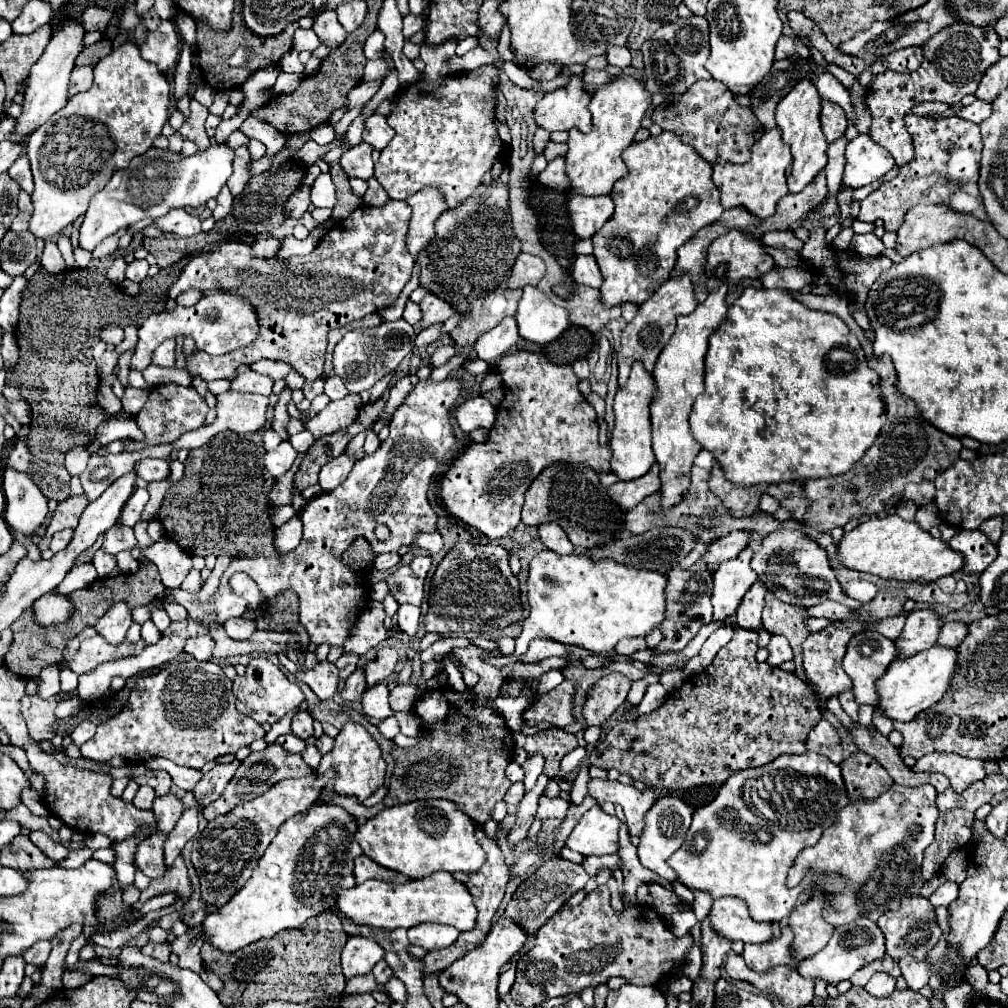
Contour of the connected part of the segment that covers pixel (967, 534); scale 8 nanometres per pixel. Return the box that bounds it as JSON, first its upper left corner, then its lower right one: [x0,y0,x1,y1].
[949,529,997,573]

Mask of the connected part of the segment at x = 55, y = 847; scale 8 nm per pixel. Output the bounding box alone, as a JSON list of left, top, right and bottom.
[29,831,69,861]

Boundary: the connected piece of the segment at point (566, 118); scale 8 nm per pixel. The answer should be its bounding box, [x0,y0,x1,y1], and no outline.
[535,75,591,133]

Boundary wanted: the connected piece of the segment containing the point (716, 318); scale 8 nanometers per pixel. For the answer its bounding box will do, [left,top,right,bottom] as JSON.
[651,285,727,507]

